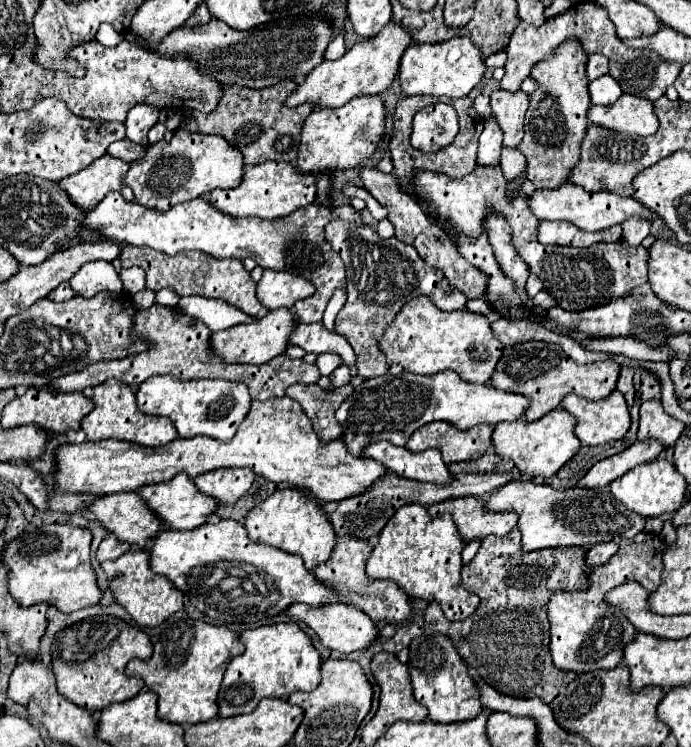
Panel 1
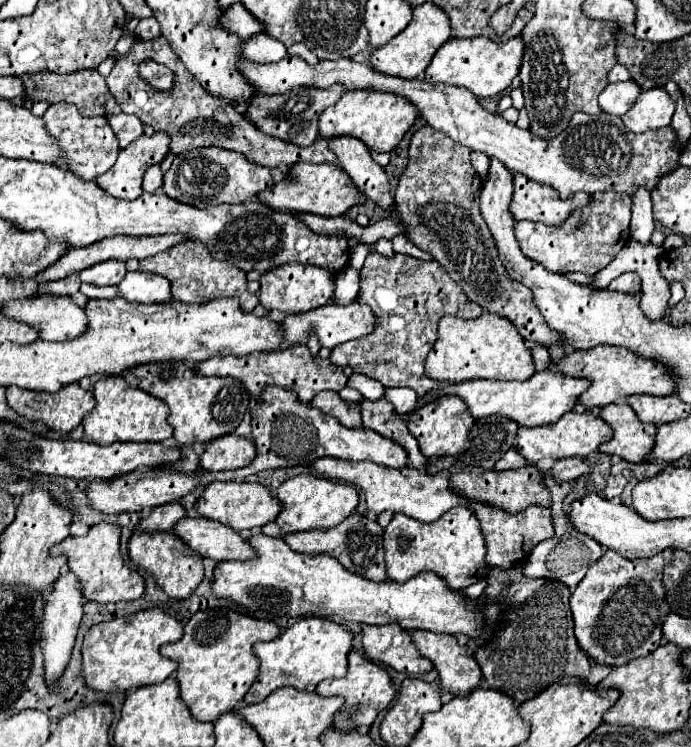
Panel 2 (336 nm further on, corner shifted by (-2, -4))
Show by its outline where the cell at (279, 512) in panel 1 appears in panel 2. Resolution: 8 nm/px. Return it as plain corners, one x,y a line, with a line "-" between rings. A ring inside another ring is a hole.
301,474
301,476
287,478
279,486
277,498
283,506
281,514
275,520
281,528
281,534
337,526
359,504
359,492
357,492
355,486
345,484
345,482
335,482
335,480
329,480
329,478
321,478
321,476
313,476
313,474

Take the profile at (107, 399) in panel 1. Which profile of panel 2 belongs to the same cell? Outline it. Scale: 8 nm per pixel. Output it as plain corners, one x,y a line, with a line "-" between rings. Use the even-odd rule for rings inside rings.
105,376
95,384
97,406
83,418
85,438
95,444
113,442
165,442
173,436
173,428
167,422
169,408
163,400
131,388
121,376

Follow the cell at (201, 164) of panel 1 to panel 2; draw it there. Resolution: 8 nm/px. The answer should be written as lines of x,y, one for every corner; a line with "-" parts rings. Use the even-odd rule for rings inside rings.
217,146
195,148
191,152
181,152
175,156
171,170
165,174
163,192
173,200
195,208
209,208
217,204
239,204
255,198
259,192
273,186
271,170
249,162
243,154
233,150
223,150

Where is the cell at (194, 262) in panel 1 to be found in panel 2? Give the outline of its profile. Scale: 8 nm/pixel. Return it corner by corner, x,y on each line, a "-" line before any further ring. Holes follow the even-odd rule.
189,240
183,244
173,246
167,252
155,254
151,258
145,258
139,262
141,272
151,272
167,278
171,282
171,296
179,302
209,302
223,296
237,296
241,302
243,312
253,312
253,308
259,304
257,294
251,294
247,290
247,278
245,272
235,268
233,264
215,260
207,246
203,246
199,240

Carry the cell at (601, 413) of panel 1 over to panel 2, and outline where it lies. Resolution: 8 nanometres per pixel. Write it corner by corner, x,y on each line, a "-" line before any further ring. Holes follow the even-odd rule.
607,404
601,410
601,418
613,428
615,436
611,442
599,446
601,452
609,456
619,456
631,464
639,464
651,458
655,446
657,426
651,422
641,422
629,404

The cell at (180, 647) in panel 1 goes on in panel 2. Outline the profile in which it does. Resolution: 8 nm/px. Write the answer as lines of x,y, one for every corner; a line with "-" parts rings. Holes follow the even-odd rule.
213,608
213,610
199,610
185,626
185,634
181,640
173,644
161,646
161,654
175,660
179,664
177,668
177,680
181,686
181,698
189,706
191,714
201,722
215,722
221,714
235,708
239,700
247,694
251,684
257,678
259,672
259,658
253,652
255,642
267,642
279,636
279,626
269,620
255,620
247,614
227,610
227,608

